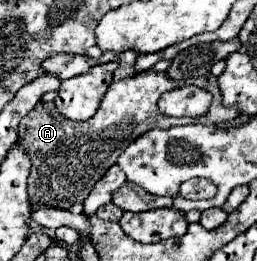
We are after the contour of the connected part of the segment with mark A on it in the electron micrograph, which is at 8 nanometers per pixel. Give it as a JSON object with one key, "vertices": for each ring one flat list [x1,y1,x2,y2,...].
{"vertices":[[152,70,112,82,98,112,86,122,72,122,64,118,52,102,38,102,34,110,22,118,18,134,18,142,26,146,32,158,32,170,28,176,30,208,36,204,70,208,72,204,84,202,92,186,112,164,116,164,118,156,132,140,152,128,168,128,168,116,158,112,156,102,164,92,181,85,182,80,164,78,164,74]]}

